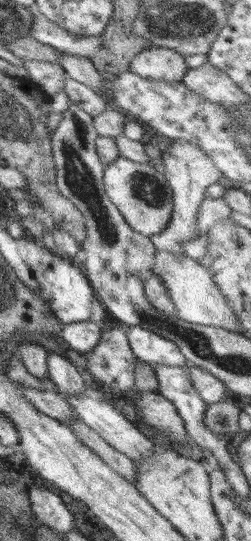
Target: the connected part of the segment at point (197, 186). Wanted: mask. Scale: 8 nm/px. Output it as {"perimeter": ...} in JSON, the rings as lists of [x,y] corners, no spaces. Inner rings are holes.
{"perimeter":[[[171,139],[164,154],[162,157],[162,172],[173,192],[173,211],[171,211],[171,219],[167,221],[167,227],[161,229],[159,233],[151,235],[150,241],[155,249],[185,255],[180,243],[197,238],[195,217],[199,213],[199,207],[202,205],[201,201],[205,198],[205,190],[211,184],[215,182],[225,183],[225,180],[223,172],[215,166],[213,159],[207,156],[207,153],[201,147],[197,147],[189,141]]]}

